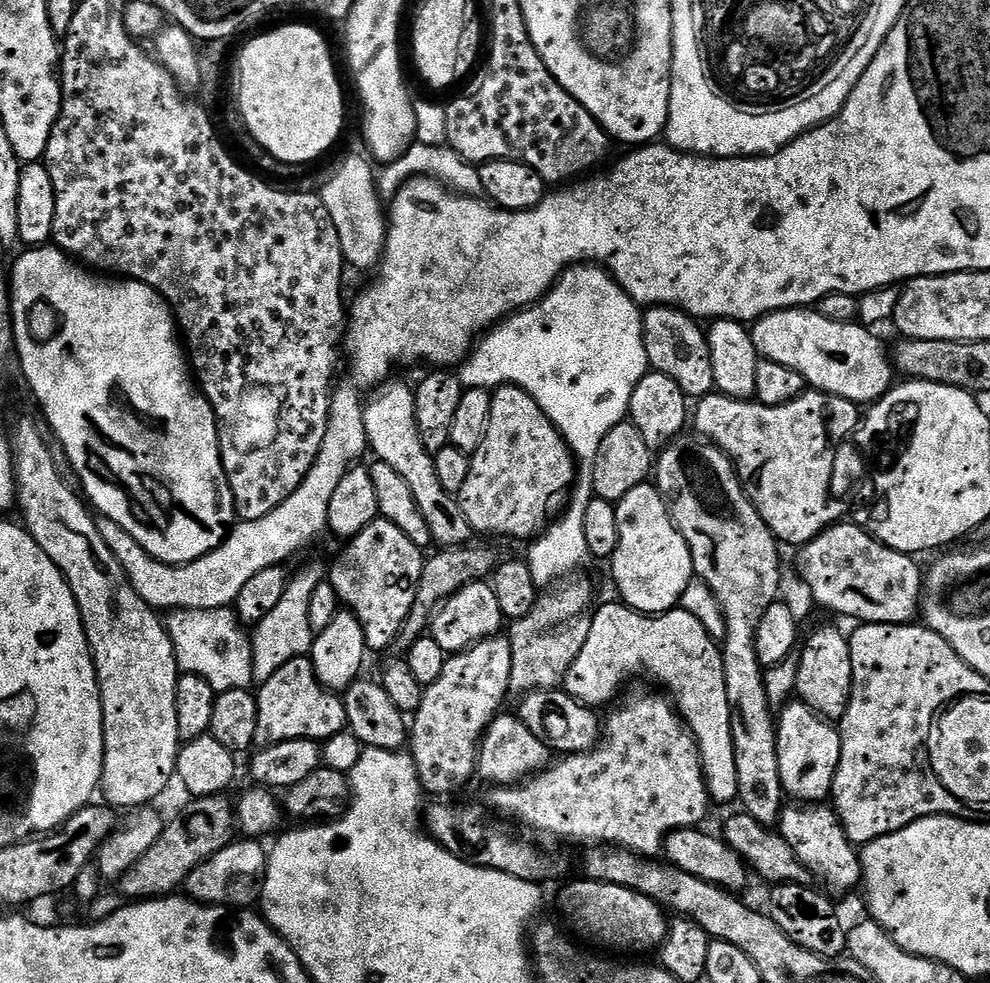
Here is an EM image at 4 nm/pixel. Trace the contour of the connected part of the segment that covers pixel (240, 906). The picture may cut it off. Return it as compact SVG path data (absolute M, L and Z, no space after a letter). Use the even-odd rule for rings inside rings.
M236 838L218 854L202 862L185 878L182 888L191 899L201 906L215 906L233 910L248 910L259 901L264 889L268 869L267 847L263 848L256 838Z

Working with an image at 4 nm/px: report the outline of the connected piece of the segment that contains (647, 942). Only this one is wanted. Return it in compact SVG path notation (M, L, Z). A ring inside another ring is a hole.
M579 878L568 884L560 892L560 912L568 919L568 924L577 932L577 937L585 936L592 944L601 944L604 948L617 948L620 952L652 952L661 947L670 927L665 909L646 894L623 888L617 884L608 884L604 880Z

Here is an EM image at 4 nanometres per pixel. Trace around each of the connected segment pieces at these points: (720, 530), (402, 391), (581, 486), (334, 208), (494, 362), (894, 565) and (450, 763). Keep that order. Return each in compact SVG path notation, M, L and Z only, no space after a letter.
M681 434L667 444L665 448L659 449L658 455L654 460L654 484L660 490L660 497L666 502L670 518L674 522L676 529L686 538L686 546L690 546L692 555L692 570L699 579L713 594L716 595L716 601L720 604L720 609L726 622L726 638L722 641L722 651L724 653L724 673L726 674L726 698L730 702L732 711L732 737L734 738L734 766L738 766L738 804L743 811L749 812L758 822L769 826L779 825L780 814L786 807L786 793L782 786L782 778L778 770L778 746L776 745L776 721L772 703L766 698L766 686L764 685L765 668L758 662L758 650L756 649L756 635L758 634L758 622L762 622L762 614L770 610L772 604L781 599L780 596L780 551L781 545L778 543L771 530L762 522L762 514L754 506L754 502L744 492L744 483L736 473L736 467L732 464L732 459L728 457L717 444L709 444L703 438L697 438L695 435Z
M396 379L379 385L371 393L372 401L364 404L364 425L371 455L374 454L376 460L386 462L386 466L391 466L406 482L406 486L410 486L410 494L414 494L414 502L418 502L418 510L422 510L422 518L426 518L430 526L433 541L440 548L459 548L473 539L472 527L470 522L466 522L466 514L462 514L459 499L442 490L442 482L438 482L438 474L434 471L433 453L422 446L418 422L414 418L416 393L413 385Z
M584 466L579 469L578 479L570 493L570 499L562 515L554 523L551 523L547 530L541 532L527 545L527 548L529 548L526 559L530 566L530 574L534 574L537 589L547 589L557 580L583 569L580 567L583 566L584 560L589 559L589 555L586 546L586 533L582 530L586 527L584 524L586 506L590 506L593 498L592 469Z
M361 156L346 157L340 169L325 182L324 189L319 189L318 195L338 230L338 242L344 251L345 261L351 267L353 264L356 268L375 269L384 255L386 208L380 205L382 197L374 183L373 165Z
M585 262L569 268L557 280L556 285L552 287L552 291L543 300L539 300L531 308L525 308L515 313L507 320L501 320L469 352L468 359L459 365L458 375L460 381L464 383L465 389L487 388L495 390L502 384L515 384L517 388L526 390L526 394L530 394L530 398L534 398L534 402L538 402L538 406L544 411L546 418L550 418L552 425L562 434L562 438L568 444L568 449L572 451L577 461L590 462L598 454L598 446L602 446L602 438L606 438L608 431L614 426L625 423L630 398L634 394L640 379L649 370L650 365L646 358L646 346L644 345L644 318L641 305L632 300L630 294L626 294L626 290L612 273L604 271L603 267Z
M841 522L833 524L818 534L800 552L800 576L808 592L828 612L836 616L849 616L860 624L910 624L917 619L922 608L924 576L922 568L915 564L913 557L886 546L869 534L867 527Z
M507 635L491 636L489 640L478 642L464 652L449 655L433 684L427 685L422 698L422 706L410 720L410 755L418 770L420 787L425 793L433 792L433 797L448 798L451 792L464 788L471 776L478 772L480 741L492 725L494 717L501 715L504 695L510 692L510 662L512 651Z

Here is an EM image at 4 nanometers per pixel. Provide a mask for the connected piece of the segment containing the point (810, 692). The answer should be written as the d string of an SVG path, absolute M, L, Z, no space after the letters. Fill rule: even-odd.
M820 628L808 641L803 641L798 652L795 695L799 703L810 706L824 720L839 722L850 706L854 662L850 662L849 637L836 628Z

